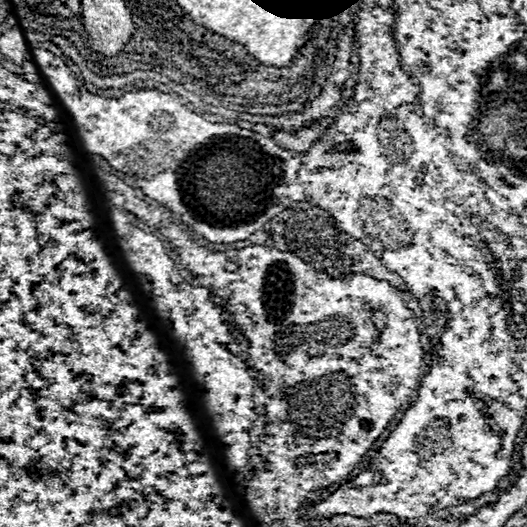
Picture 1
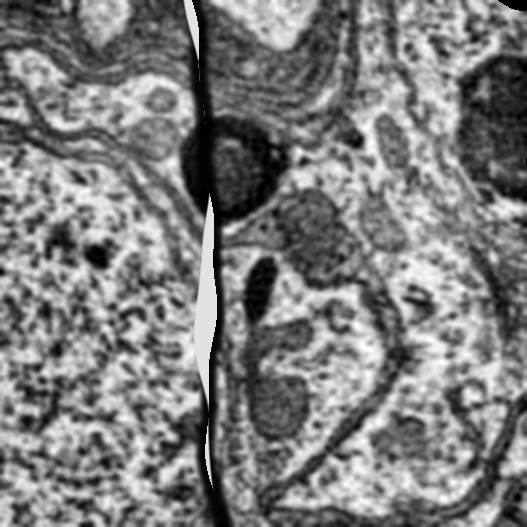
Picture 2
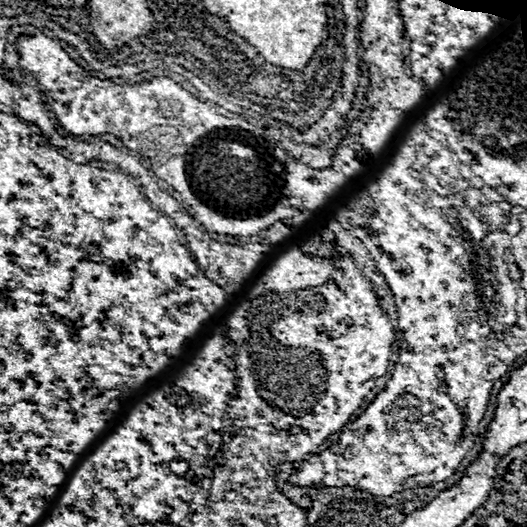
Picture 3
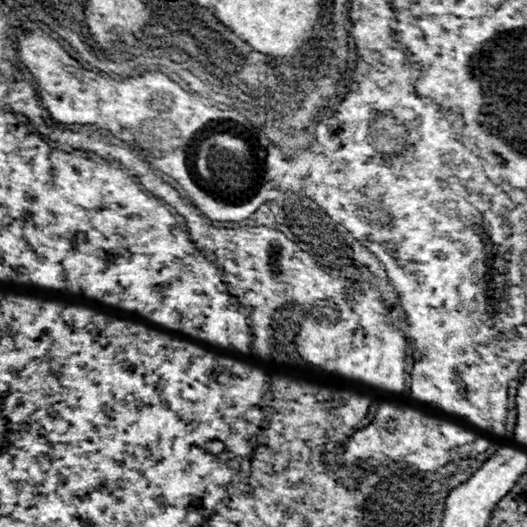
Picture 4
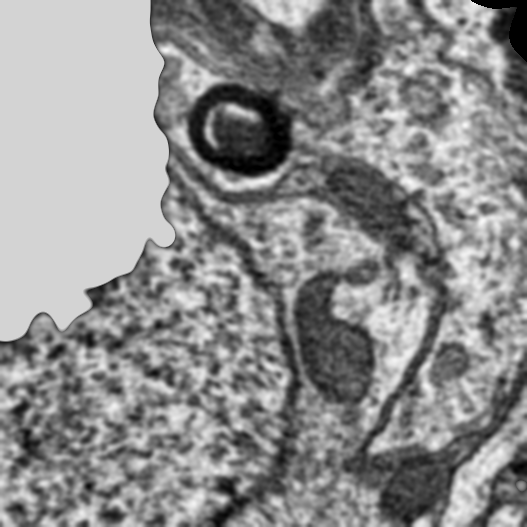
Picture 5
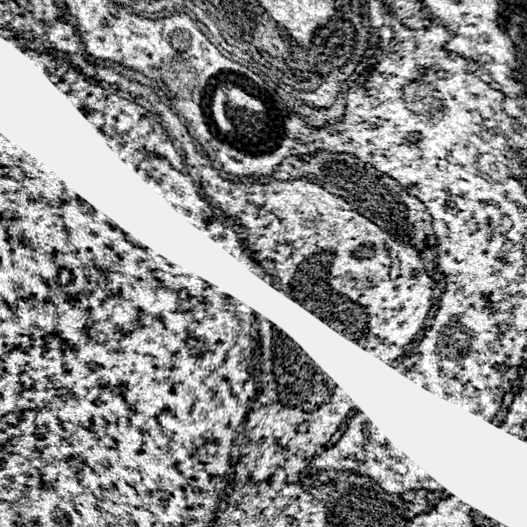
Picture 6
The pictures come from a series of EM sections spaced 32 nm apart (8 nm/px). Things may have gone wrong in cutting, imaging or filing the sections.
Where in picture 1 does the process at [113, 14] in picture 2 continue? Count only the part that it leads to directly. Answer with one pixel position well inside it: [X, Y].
[106, 20]

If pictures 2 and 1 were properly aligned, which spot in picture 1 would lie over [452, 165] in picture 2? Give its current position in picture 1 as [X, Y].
[466, 153]

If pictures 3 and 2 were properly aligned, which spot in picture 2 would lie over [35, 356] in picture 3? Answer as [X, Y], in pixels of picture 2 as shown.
[9, 343]

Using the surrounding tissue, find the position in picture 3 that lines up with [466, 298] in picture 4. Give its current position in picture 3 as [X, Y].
[457, 294]

